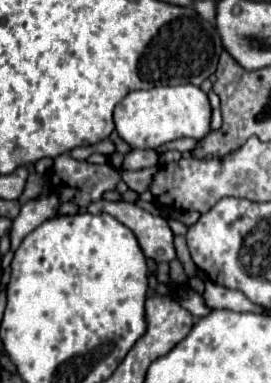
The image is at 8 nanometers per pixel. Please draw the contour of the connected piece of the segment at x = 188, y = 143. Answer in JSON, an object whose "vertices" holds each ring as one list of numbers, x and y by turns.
{"vertices":[[179,138,175,142,169,142,157,148,157,152,160,154,168,150,179,150,179,152,191,152,195,146,199,144,199,140,193,140,193,138]]}

